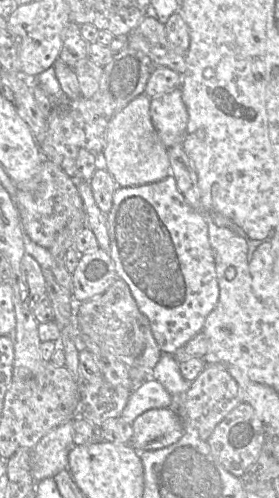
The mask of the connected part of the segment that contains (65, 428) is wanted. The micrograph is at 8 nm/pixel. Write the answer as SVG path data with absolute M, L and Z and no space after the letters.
M73 420L67 421L45 435L31 450L32 475L36 482L53 478L68 468L73 443Z

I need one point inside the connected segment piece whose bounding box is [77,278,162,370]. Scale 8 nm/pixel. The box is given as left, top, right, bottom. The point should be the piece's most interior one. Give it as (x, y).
(113, 321)

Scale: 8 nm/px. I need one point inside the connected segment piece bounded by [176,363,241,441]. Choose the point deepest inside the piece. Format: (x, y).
(214, 393)

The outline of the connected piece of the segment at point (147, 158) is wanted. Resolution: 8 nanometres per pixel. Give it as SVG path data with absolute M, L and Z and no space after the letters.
M145 93L140 94L108 123L102 161L118 187L145 185L170 175L168 151L152 123L150 100Z

